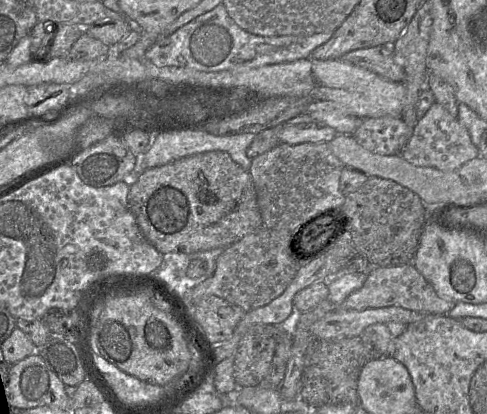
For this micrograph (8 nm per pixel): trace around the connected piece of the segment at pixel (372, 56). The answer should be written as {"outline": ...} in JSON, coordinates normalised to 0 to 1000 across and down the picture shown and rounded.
{"outline":[[[772,111],[719,123],[692,140],[698,150],[749,164],[795,193],[830,198],[830,167],[813,152],[805,111]]]}

